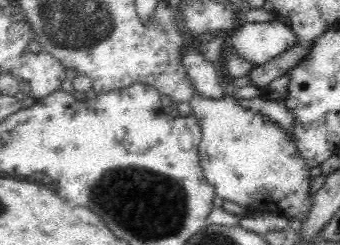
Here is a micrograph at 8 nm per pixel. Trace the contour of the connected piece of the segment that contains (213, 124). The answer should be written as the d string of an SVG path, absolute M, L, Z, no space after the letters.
M199 92L188 101L192 114L197 118L202 131L198 153L204 178L212 185L215 195L225 201L233 201L245 206L250 215L254 213L277 213L288 220L304 221L311 209L311 194L309 194L310 169L300 156L291 134L271 122L263 114L247 109L237 102L233 96L222 95L221 98L206 98Z

